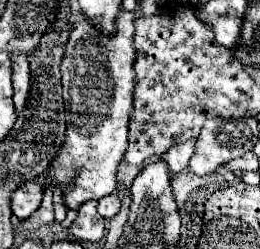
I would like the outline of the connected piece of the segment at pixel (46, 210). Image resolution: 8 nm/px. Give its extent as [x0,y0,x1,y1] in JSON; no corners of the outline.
[21,184,55,230]

